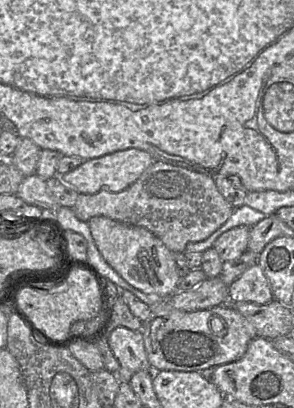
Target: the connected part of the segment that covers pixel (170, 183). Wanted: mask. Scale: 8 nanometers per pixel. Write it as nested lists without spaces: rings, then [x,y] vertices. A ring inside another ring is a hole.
[[[154,161],[127,189],[117,193],[79,194],[71,209],[84,222],[95,216],[104,216],[146,228],[172,253],[184,253],[188,243],[202,241],[219,229],[235,208],[221,195],[211,176],[164,161]]]

